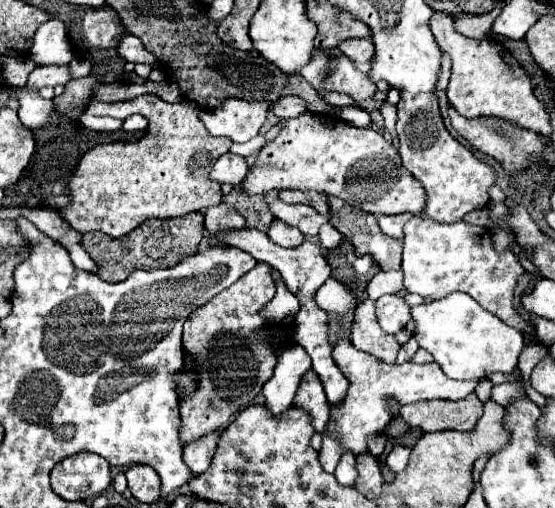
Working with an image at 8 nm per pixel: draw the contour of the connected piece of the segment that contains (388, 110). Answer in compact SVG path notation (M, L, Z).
M383 103L381 107L381 115L385 119L385 129L391 133L393 137L393 145L399 147L399 139L397 139L397 131L395 131L395 125L397 125L397 107L395 105L389 105L389 103Z

